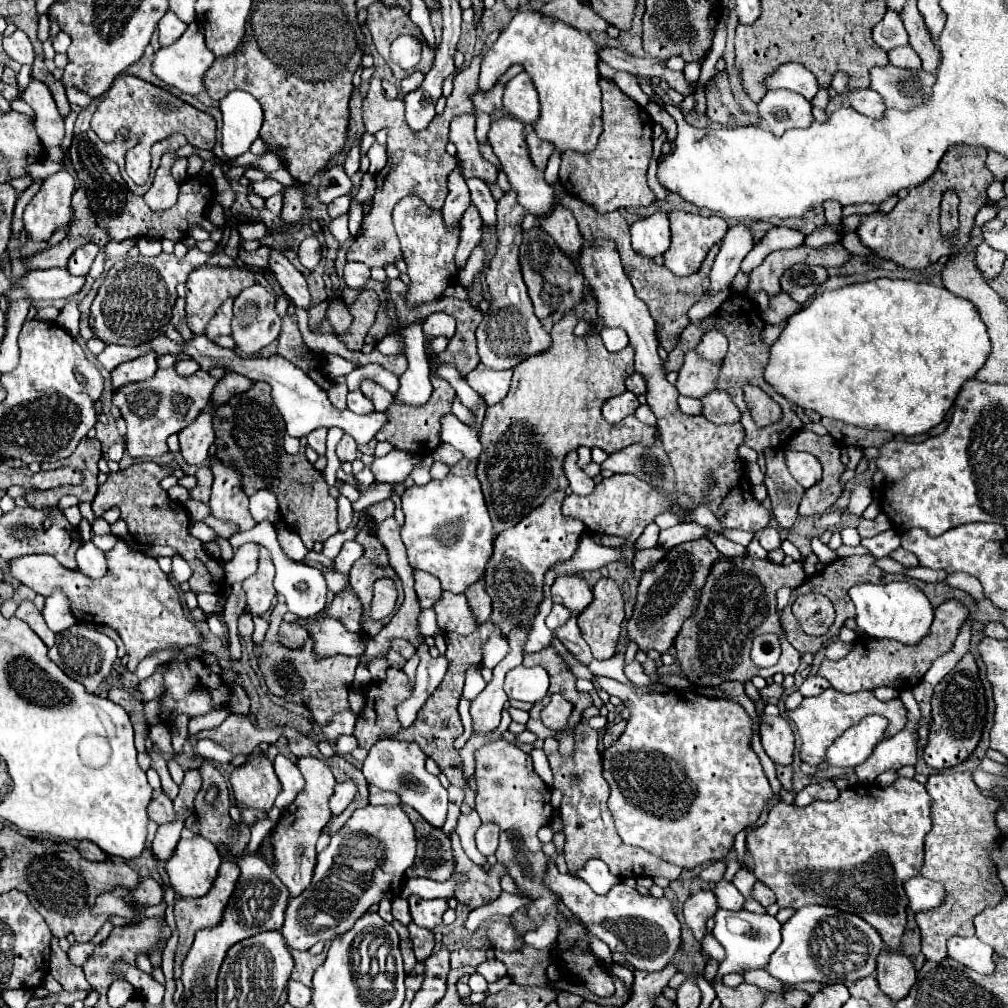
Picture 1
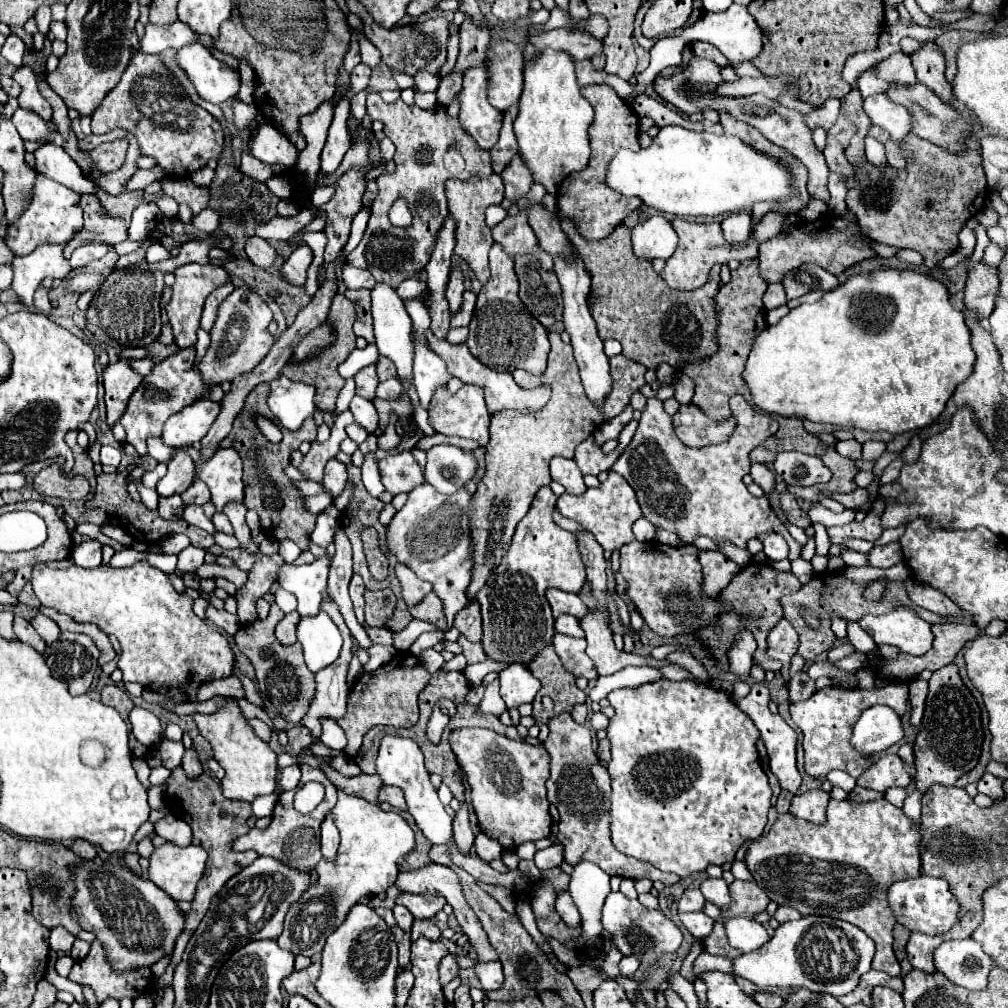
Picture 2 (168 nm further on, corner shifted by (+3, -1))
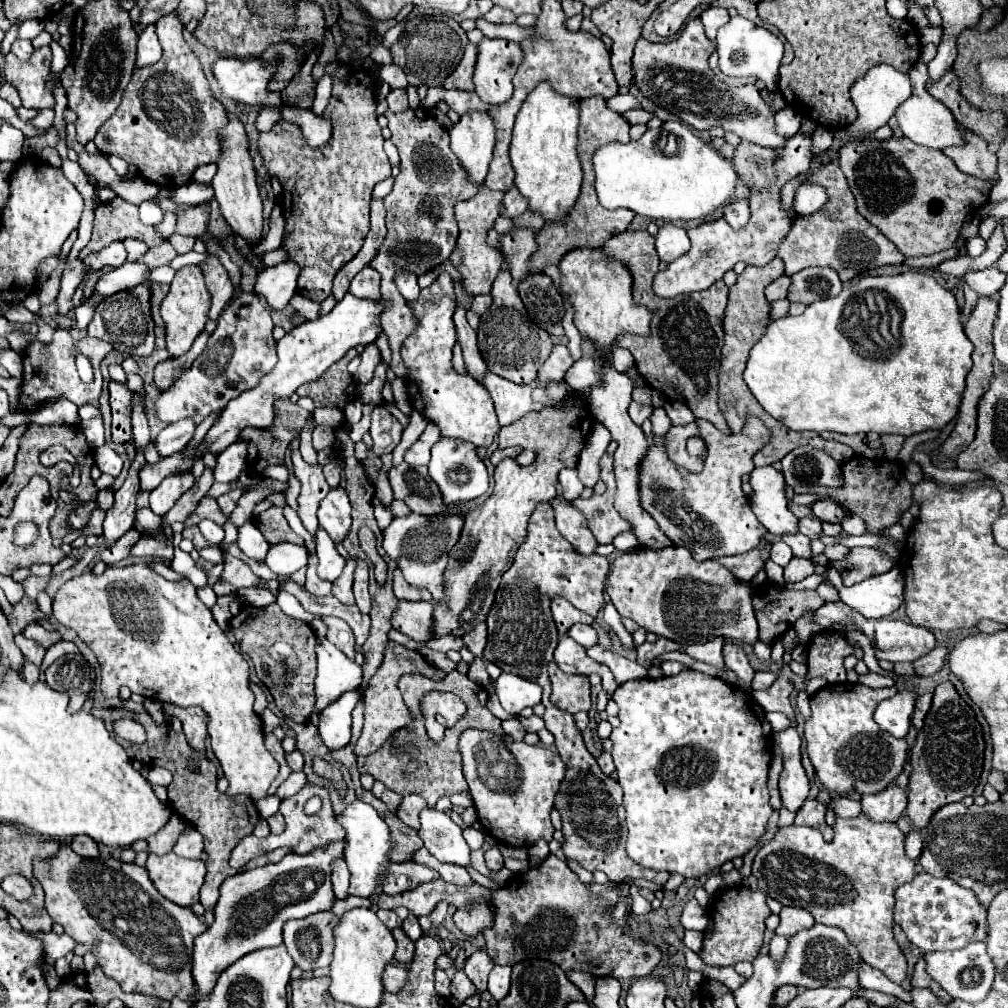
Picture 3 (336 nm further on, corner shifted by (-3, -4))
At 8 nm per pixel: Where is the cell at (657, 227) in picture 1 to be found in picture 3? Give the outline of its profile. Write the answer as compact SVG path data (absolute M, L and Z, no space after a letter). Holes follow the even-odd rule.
M664 224L656 234L656 252L662 262L674 262L690 250L690 240L684 228L676 224Z

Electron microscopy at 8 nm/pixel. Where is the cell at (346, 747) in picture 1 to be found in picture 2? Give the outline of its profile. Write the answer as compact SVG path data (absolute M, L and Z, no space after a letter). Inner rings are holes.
M320 719L322 721L322 735L320 741L330 747L332 751L342 751L346 747L346 735L342 727L334 719Z

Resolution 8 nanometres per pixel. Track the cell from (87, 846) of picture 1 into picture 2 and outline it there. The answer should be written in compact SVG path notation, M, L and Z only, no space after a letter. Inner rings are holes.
M74 839L70 849L80 859L92 859L70 867L70 881L76 887L72 917L84 931L96 935L112 967L124 973L136 967L152 967L152 963L164 959L164 955L172 957L174 943L180 931L184 931L184 913L178 909L176 901L164 895L150 879L138 877L126 865L94 859L96 849L84 839Z

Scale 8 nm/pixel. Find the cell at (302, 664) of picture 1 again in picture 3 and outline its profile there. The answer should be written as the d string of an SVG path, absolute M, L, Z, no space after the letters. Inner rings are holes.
M270 604L266 608L242 608L242 612L232 618L230 632L234 634L242 652L246 652L252 658L256 674L274 696L278 710L294 722L308 722L316 704L314 630L310 630L306 622L286 616L278 604Z

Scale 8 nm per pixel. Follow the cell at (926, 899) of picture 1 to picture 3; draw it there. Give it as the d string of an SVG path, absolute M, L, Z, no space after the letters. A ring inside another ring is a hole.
M918 872L912 882L902 884L894 892L894 898L894 922L922 952L956 950L986 938L986 910L978 904L972 890L958 886L950 878L934 878L932 874Z

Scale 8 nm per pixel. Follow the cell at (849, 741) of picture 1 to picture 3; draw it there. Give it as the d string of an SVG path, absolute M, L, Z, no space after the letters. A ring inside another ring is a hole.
M904 690L878 704L874 712L874 722L882 730L890 732L894 738L904 740L910 730L912 712L914 712L914 694Z

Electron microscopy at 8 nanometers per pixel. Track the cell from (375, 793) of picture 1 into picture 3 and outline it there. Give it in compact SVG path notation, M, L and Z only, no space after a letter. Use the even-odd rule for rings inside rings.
M408 794L402 798L398 810L396 810L396 816L410 828L420 828L420 820L418 820L418 814L420 810L426 808L426 802L424 798L420 798L418 794Z

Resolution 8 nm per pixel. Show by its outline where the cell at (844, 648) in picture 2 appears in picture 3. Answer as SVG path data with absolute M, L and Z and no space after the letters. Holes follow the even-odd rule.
M826 630L808 646L808 678L824 676L830 684L846 682L844 656L852 654L854 646L838 632Z

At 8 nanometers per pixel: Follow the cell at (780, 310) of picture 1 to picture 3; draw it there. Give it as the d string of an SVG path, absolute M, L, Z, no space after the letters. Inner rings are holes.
M780 276L778 280L774 280L768 288L766 288L766 300L774 302L774 300L782 300L786 298L790 288L790 278L788 276Z

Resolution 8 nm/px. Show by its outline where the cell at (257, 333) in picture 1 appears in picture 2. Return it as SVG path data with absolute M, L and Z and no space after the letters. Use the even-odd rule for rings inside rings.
M238 287L234 289L218 307L218 317L216 323L212 327L212 341L210 347L206 349L206 355L202 357L202 361L198 363L198 371L204 383L204 393L200 395L200 399L208 399L208 393L214 385L222 385L222 383L230 383L236 375L248 373L252 371L252 367L256 367L256 363L260 363L260 359L264 359L264 355L268 355L268 351L272 349L274 337L268 333L268 323L272 321L272 311L268 309L266 301L252 293L248 287Z

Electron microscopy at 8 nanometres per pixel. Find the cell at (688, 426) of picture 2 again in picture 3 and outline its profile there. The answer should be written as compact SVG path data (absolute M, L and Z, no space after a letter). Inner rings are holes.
M696 422L684 424L684 426L672 426L668 430L668 436L666 436L668 456L670 456L670 460L674 460L674 464L678 464L682 468L688 468L692 472L700 472L704 468L704 458L690 456L688 450L686 450L686 440L692 438L692 436L702 438L700 428L698 428Z

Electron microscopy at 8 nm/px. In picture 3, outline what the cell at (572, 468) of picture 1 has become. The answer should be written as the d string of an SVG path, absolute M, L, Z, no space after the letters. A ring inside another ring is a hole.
M564 468L564 470L560 472L558 480L560 480L560 486L562 486L562 496L564 496L568 502L574 500L574 498L578 498L578 496L582 494L582 490L584 490L584 484L580 482L578 472L576 472L574 468Z

